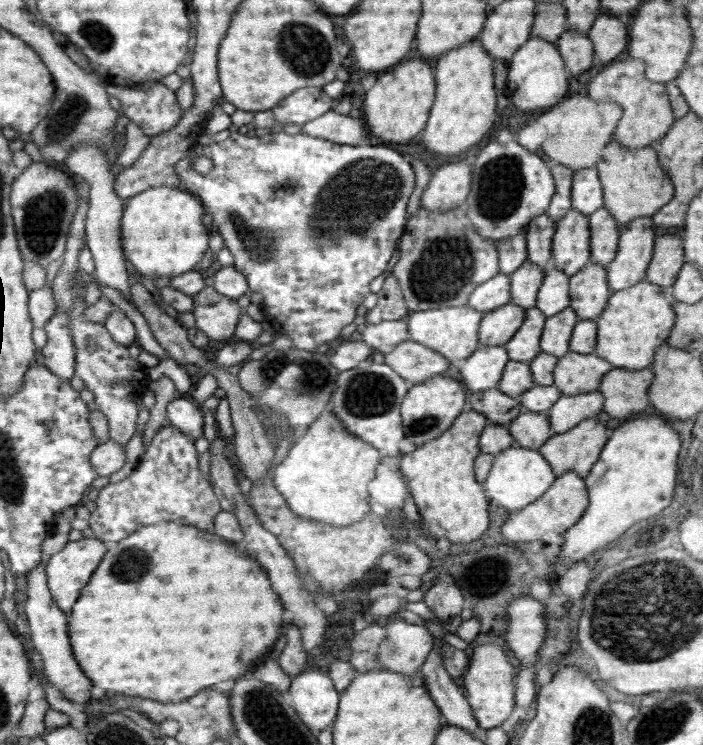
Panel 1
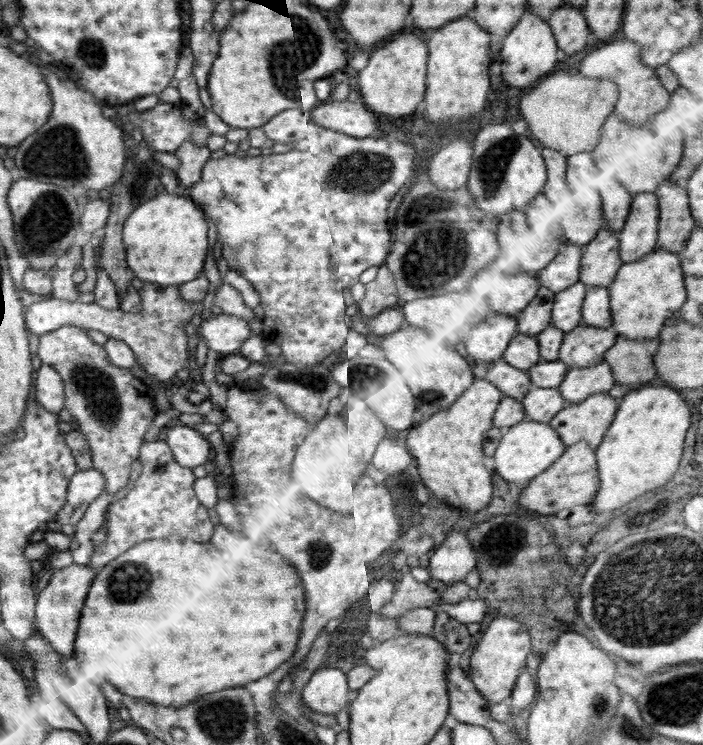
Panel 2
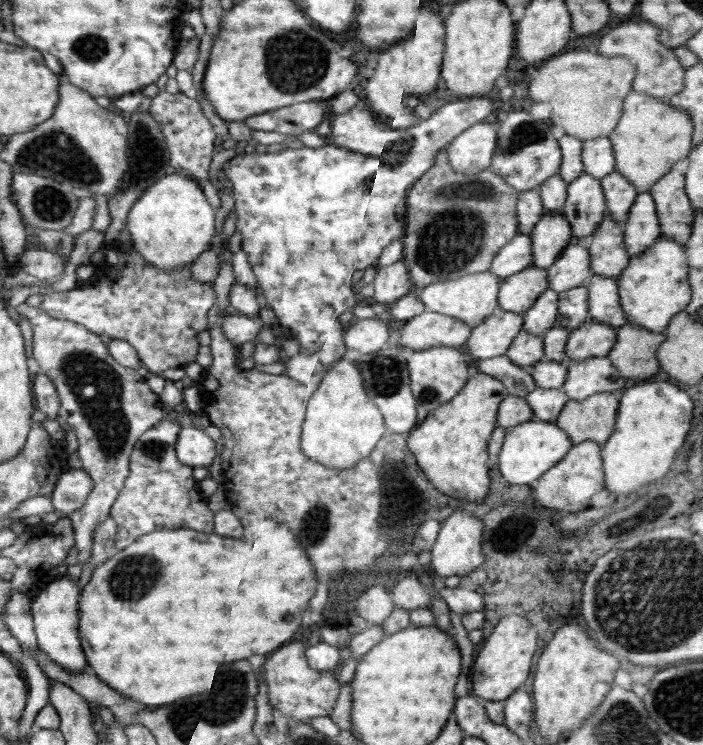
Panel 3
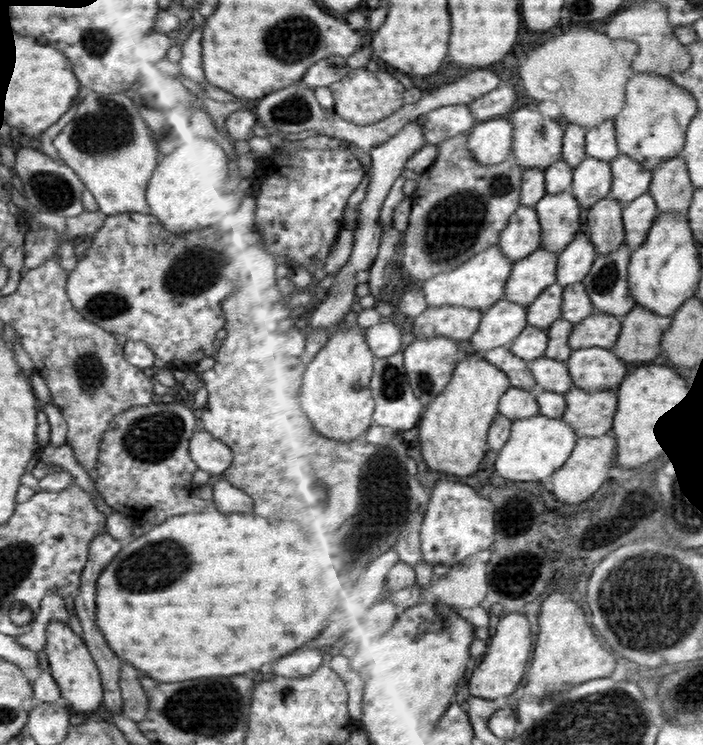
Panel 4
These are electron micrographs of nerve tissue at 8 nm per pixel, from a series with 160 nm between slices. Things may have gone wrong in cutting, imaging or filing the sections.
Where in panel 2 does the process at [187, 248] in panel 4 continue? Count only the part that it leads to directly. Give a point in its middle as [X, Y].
[158, 335]

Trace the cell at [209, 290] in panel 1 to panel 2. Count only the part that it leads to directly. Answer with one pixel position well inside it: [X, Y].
[224, 334]

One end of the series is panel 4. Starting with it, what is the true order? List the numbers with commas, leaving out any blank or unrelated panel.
4, 3, 2, 1

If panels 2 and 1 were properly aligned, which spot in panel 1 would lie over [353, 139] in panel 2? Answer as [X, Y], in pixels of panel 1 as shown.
[362, 146]

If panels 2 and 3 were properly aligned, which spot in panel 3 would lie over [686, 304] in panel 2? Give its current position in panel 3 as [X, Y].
[686, 309]

